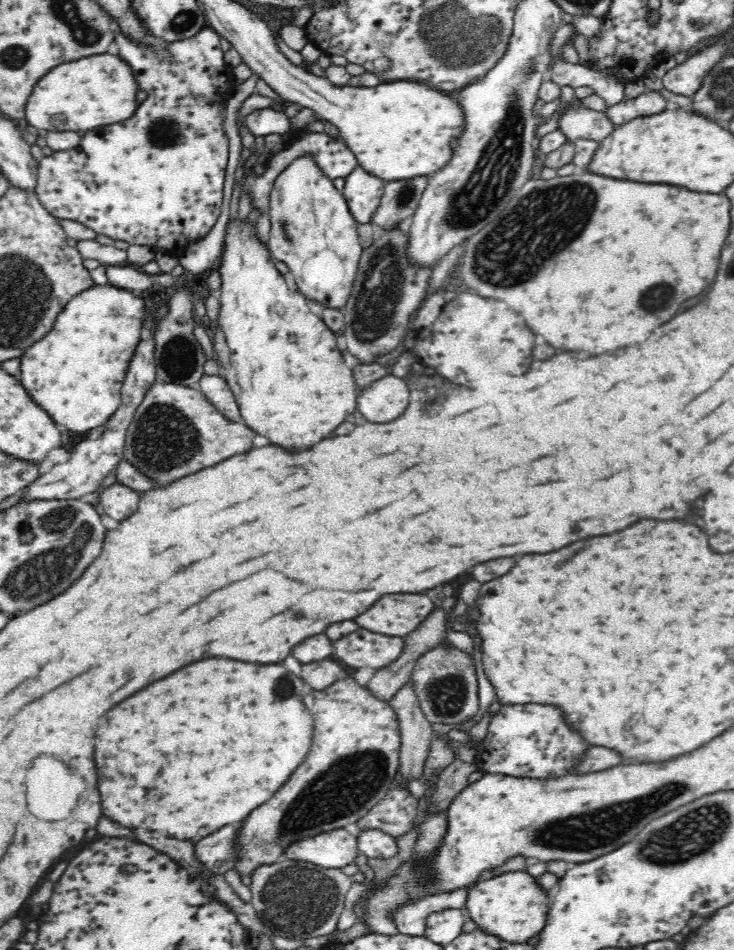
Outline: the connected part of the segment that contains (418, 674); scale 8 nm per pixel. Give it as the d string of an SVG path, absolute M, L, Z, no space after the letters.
M449 642L424 653L416 661L410 682L427 721L454 726L472 719L478 713L480 704L475 664L474 657Z

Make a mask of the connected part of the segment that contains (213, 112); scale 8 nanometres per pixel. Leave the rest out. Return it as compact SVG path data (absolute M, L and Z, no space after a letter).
M206 26L197 35L164 48L136 45L118 30L115 41L120 48L119 56L132 67L139 87L148 92L148 98L130 120L85 132L76 148L54 152L39 160L34 192L46 211L62 221L76 221L114 241L123 240L130 245L148 246L177 256L191 244L208 238L218 224L229 158L220 104L226 103L236 88L234 73L224 63L220 37Z

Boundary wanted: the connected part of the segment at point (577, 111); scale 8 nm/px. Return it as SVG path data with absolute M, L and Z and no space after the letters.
M584 106L568 108L559 118L557 130L567 142L586 139L600 142L615 130L605 112L594 112Z

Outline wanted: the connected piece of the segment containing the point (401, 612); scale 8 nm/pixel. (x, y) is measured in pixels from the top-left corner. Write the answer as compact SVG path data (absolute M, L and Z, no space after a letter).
M424 594L384 596L368 612L356 618L360 628L378 635L404 637L410 635L430 615L434 602Z

